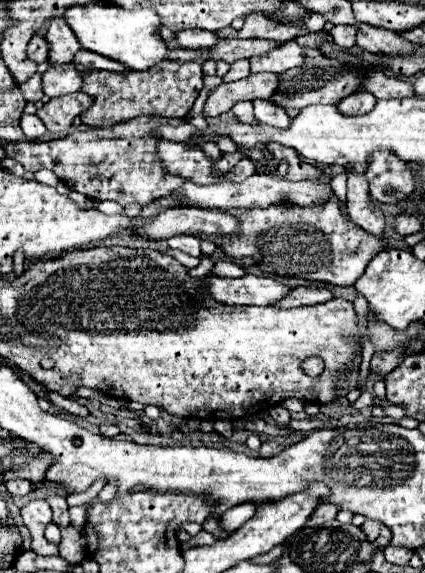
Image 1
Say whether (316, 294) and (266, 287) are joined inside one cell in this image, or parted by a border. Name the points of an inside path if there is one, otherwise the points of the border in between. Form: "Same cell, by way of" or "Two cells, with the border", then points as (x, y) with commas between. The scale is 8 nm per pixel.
Two cells, with the border (276, 305), (277, 301), (283, 300), (286, 296), (288, 296), (290, 292), (292, 292), (293, 289)

